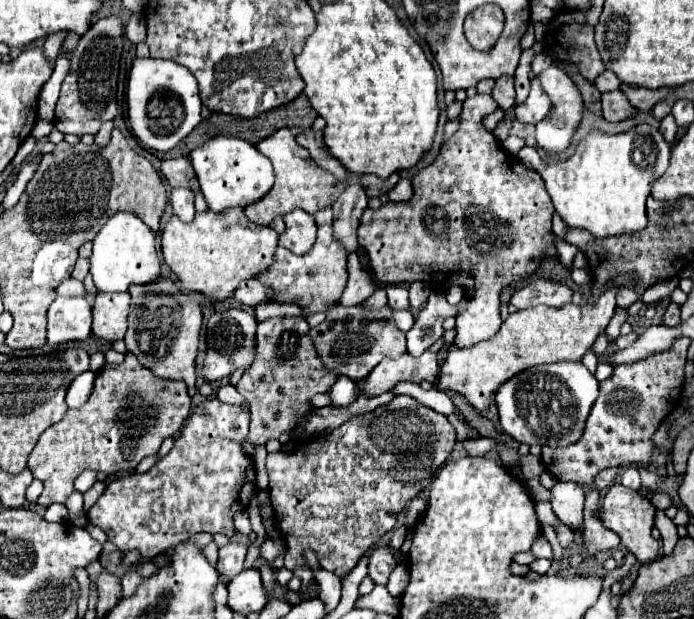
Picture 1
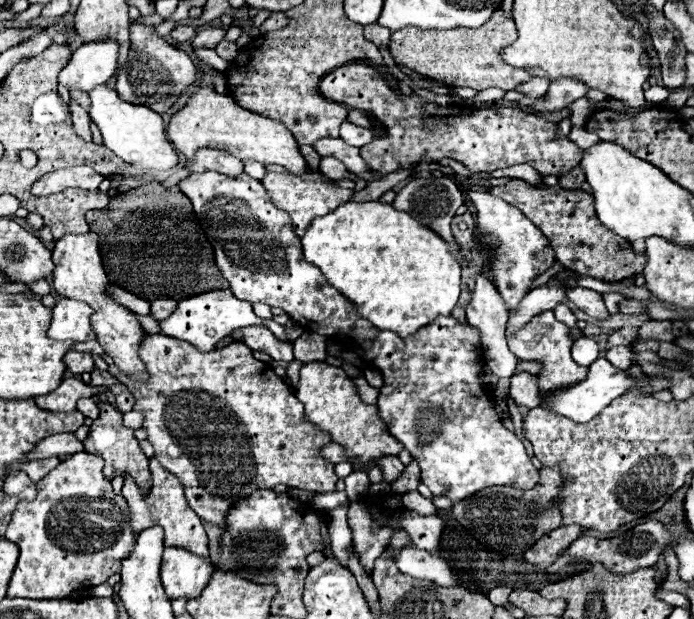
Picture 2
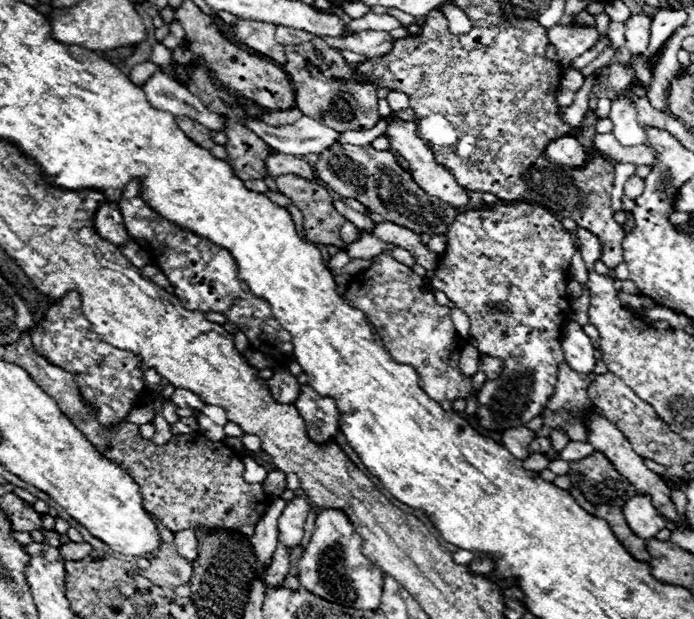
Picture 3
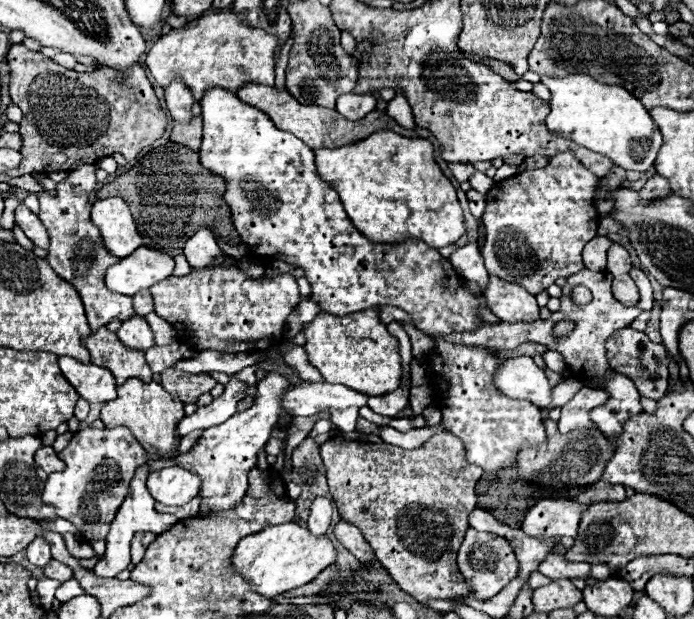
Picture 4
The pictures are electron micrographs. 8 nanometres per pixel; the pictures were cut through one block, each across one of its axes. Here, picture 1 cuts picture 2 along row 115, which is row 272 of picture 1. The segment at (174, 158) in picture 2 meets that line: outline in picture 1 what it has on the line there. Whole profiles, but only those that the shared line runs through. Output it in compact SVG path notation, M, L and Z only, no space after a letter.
M116 212L92 240L90 274L100 292L126 292L130 284L148 284L160 274L156 234L132 212Z

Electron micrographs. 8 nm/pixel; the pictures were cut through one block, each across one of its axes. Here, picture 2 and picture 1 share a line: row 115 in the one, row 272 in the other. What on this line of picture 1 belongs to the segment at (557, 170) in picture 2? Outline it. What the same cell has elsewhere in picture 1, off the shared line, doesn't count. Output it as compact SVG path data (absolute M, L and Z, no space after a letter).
M476 94L466 98L458 130L442 146L438 158L420 170L414 178L414 194L408 202L388 202L378 210L366 208L360 216L358 244L366 250L374 282L382 286L412 284L416 280L448 290L452 284L466 288L466 308L456 316L456 338L458 348L472 346L494 336L500 330L500 290L514 284L518 278L526 278L538 270L542 254L558 256L550 236L550 222L554 214L552 200L536 170L522 166L518 158L502 150L498 140L482 126L482 118L494 112L498 106L492 96Z

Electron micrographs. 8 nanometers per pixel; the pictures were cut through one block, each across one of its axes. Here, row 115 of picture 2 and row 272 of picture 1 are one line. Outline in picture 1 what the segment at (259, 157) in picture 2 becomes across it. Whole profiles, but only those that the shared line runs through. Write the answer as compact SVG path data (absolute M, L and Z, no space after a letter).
M240 206L222 212L196 212L192 222L182 222L172 214L162 228L164 260L180 278L182 288L202 292L212 302L226 300L242 280L266 270L272 262L276 244L278 234L270 226L254 226L254 222L248 222Z

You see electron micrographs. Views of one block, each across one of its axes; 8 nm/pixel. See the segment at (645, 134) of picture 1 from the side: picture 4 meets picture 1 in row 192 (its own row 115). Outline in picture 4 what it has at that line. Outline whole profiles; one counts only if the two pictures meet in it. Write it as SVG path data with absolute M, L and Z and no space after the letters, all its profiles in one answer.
M543 76L540 82L552 92L552 112L546 118L546 126L550 132L574 140L590 148L592 152L604 154L616 166L634 172L646 172L662 146L660 130L654 126L650 114L642 106L636 96L630 96L628 90L620 86L600 84L590 76L566 76L566 78L550 78Z

